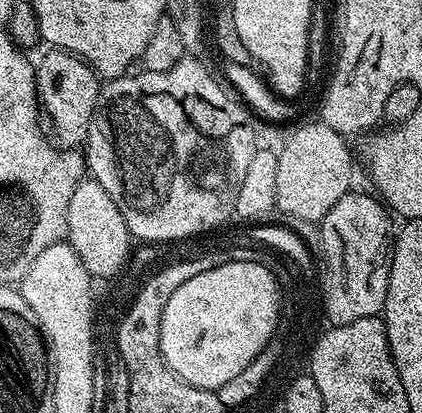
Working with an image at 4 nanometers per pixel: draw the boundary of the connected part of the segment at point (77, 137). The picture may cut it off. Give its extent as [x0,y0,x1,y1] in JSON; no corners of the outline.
[36,51,102,146]

